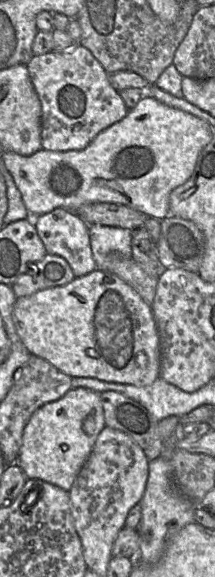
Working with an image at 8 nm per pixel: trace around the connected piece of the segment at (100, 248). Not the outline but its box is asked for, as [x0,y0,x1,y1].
[88,224,132,271]

